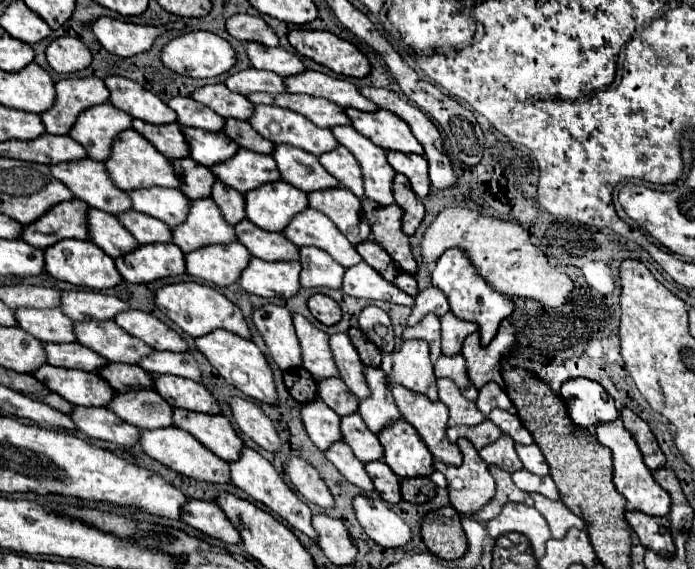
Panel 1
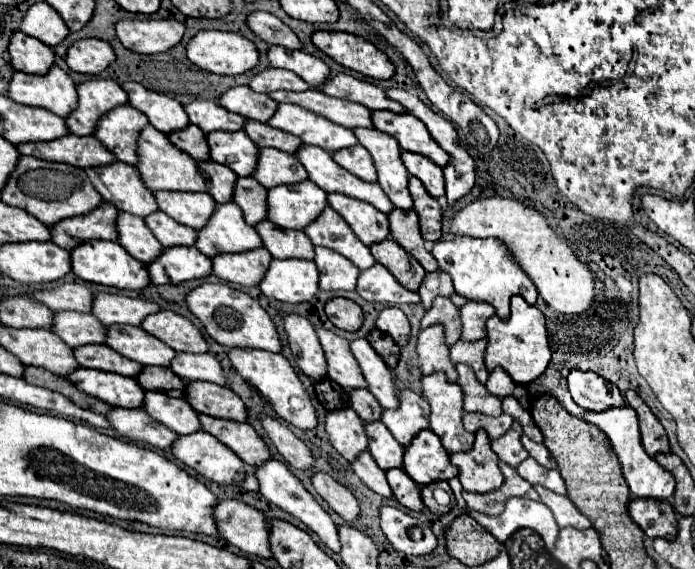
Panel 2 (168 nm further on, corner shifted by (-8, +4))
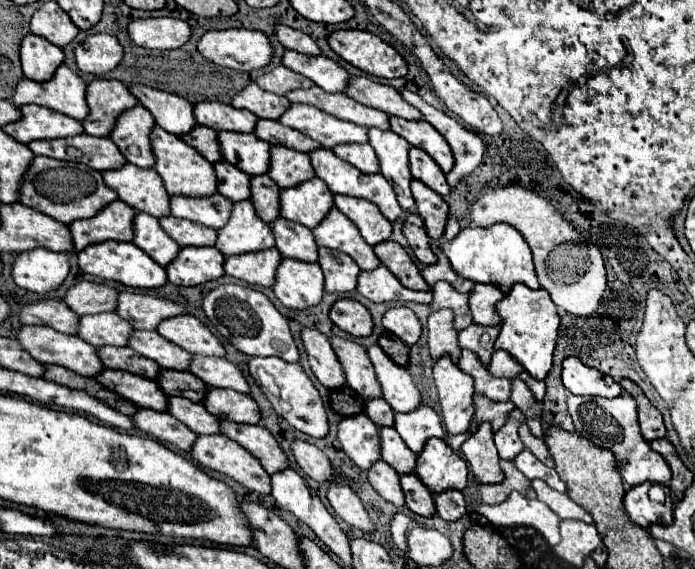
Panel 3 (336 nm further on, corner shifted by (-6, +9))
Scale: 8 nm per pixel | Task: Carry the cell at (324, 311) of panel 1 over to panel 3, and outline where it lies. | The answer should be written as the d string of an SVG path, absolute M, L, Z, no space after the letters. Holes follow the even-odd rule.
M338 299L330 309L330 319L354 337L366 337L372 333L372 317L368 309L354 299Z

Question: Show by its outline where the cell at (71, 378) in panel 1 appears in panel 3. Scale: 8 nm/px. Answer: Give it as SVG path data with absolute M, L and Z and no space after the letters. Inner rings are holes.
M104 369L94 379L100 381L102 387L110 389L112 393L124 397L138 407L148 407L154 411L166 409L166 395L162 395L162 389L158 389L156 381L114 369Z

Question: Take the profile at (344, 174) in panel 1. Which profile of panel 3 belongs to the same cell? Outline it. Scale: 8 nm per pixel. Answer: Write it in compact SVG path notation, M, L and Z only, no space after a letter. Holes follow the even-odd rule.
M346 143L346 145L334 147L332 151L340 159L344 159L350 165L354 165L356 169L360 169L362 173L378 173L380 171L378 157L368 143Z

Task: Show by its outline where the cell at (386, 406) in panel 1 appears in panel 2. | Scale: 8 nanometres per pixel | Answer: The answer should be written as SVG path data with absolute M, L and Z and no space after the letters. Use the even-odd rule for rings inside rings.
M404 388L400 390L400 408L384 410L382 422L402 446L410 446L418 432L430 430L430 406L422 396Z

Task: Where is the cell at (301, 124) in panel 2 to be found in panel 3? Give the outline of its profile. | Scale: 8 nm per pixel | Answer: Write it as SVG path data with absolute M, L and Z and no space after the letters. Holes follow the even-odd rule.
M290 105L278 119L282 125L302 131L318 141L322 147L332 149L340 143L366 143L368 133L356 123L336 119L312 105Z

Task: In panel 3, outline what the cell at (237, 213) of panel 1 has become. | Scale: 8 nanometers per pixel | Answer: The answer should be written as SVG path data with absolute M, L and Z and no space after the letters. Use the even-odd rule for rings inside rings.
M254 175L250 177L250 201L258 213L258 217L266 223L274 221L280 213L280 187L266 175Z

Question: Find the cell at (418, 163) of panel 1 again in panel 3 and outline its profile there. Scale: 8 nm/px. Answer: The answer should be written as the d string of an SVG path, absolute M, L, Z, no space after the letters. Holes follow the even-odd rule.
M418 147L410 149L410 169L412 169L414 179L420 179L438 195L448 195L450 187L446 183L446 177L442 175L442 169Z

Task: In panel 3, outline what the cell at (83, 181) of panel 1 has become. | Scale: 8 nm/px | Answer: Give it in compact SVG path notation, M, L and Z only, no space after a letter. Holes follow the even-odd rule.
M124 163L120 169L104 171L102 179L110 189L116 191L118 199L132 209L154 217L170 215L170 197L154 169L142 169L132 163Z

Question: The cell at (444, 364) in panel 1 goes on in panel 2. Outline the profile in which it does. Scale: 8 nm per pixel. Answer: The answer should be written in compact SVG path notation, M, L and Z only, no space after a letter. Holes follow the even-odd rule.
M458 340L452 348L452 362L464 362L468 366L472 366L472 370L478 374L478 378L484 376L486 366L484 366L484 350L486 350L486 340L476 340L476 342L466 342L466 340Z

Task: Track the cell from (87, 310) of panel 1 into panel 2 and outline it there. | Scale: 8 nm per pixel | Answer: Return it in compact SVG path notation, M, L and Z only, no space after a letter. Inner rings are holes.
M100 292L94 298L92 314L96 318L100 318L100 322L104 322L106 326L112 326L112 324L140 326L146 316L156 314L160 310L162 308L158 304L142 300L142 298L130 298L124 294Z

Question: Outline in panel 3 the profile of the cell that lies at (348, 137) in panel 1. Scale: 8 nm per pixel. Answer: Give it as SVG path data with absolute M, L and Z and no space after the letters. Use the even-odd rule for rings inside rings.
M368 129L368 143L378 155L380 173L392 183L398 203L404 211L414 207L414 197L410 193L410 167L408 167L408 149L410 143L396 135L394 131Z

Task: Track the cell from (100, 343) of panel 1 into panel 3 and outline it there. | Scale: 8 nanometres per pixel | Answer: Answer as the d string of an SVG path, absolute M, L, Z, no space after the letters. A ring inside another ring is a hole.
M134 331L130 335L128 347L134 349L136 353L140 353L142 357L156 361L164 369L184 371L184 369L188 369L188 363L192 359L192 355L188 351L184 351L182 347L160 337L158 331Z

